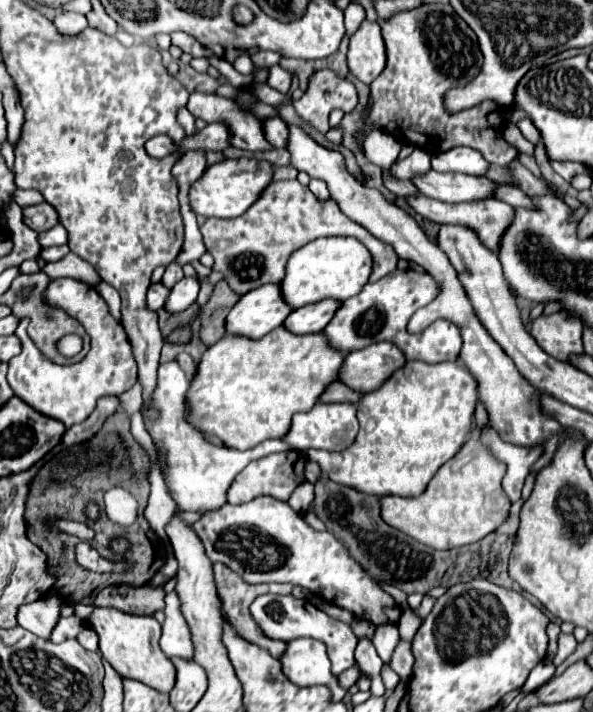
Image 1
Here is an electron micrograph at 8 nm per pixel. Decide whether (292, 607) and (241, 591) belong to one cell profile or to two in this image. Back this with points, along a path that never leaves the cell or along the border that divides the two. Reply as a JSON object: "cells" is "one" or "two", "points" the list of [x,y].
{"cells":"two","points":[[287,643],[282,640],[266,637],[261,627],[254,621],[253,615],[250,613],[250,607],[259,596],[268,593],[292,595]]}

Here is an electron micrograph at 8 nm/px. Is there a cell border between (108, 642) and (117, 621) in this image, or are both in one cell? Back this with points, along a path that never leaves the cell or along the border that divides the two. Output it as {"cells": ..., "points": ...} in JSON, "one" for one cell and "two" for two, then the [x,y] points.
{"cells":"one","points":[[110,631]]}

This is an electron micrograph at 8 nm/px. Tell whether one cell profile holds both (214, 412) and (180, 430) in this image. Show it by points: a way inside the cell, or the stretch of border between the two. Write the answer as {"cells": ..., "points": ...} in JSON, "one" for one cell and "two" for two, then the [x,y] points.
{"cells":"two","points":[[190,381],[190,390],[186,393],[186,399],[190,408],[188,421],[190,425],[196,426],[196,429],[202,431],[211,439]]}

